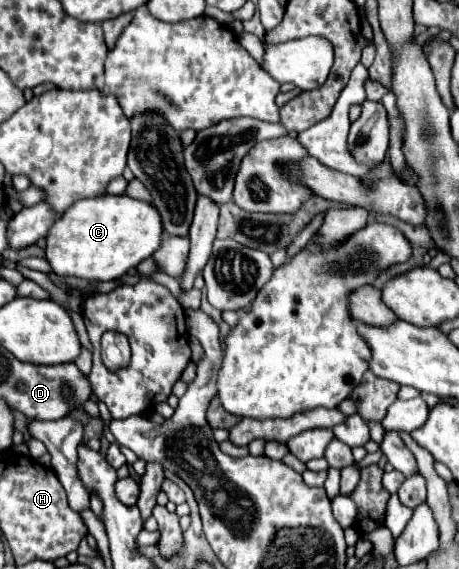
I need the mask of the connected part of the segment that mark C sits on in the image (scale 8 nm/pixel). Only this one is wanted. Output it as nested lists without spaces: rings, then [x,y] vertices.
[[[97,196],[97,198],[83,198],[71,204],[61,218],[53,222],[49,234],[45,236],[45,258],[51,270],[57,276],[75,276],[89,282],[111,282],[127,274],[129,268],[135,268],[143,258],[149,258],[163,240],[163,224],[157,210],[141,200],[129,196]]]

